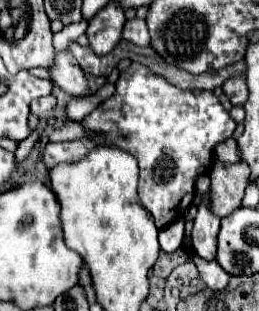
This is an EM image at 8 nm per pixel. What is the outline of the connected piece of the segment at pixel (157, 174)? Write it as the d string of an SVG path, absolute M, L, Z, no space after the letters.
M132 63L126 71L120 73L114 95L104 103L100 103L88 117L84 117L80 125L84 127L86 133L90 131L92 137L82 137L64 143L48 143L42 155L46 169L52 171L50 167L56 167L58 163L76 163L98 145L112 145L122 151L128 151L138 159L140 165L140 183L138 183L140 203L152 213L154 225L158 229L164 229L168 227L168 223L184 219L196 195L194 193L196 177L210 171L212 151L216 143L228 139L236 129L236 123L230 119L228 111L220 105L218 97L212 91L182 91L178 87L172 87L164 77L154 75L148 67L140 63Z

